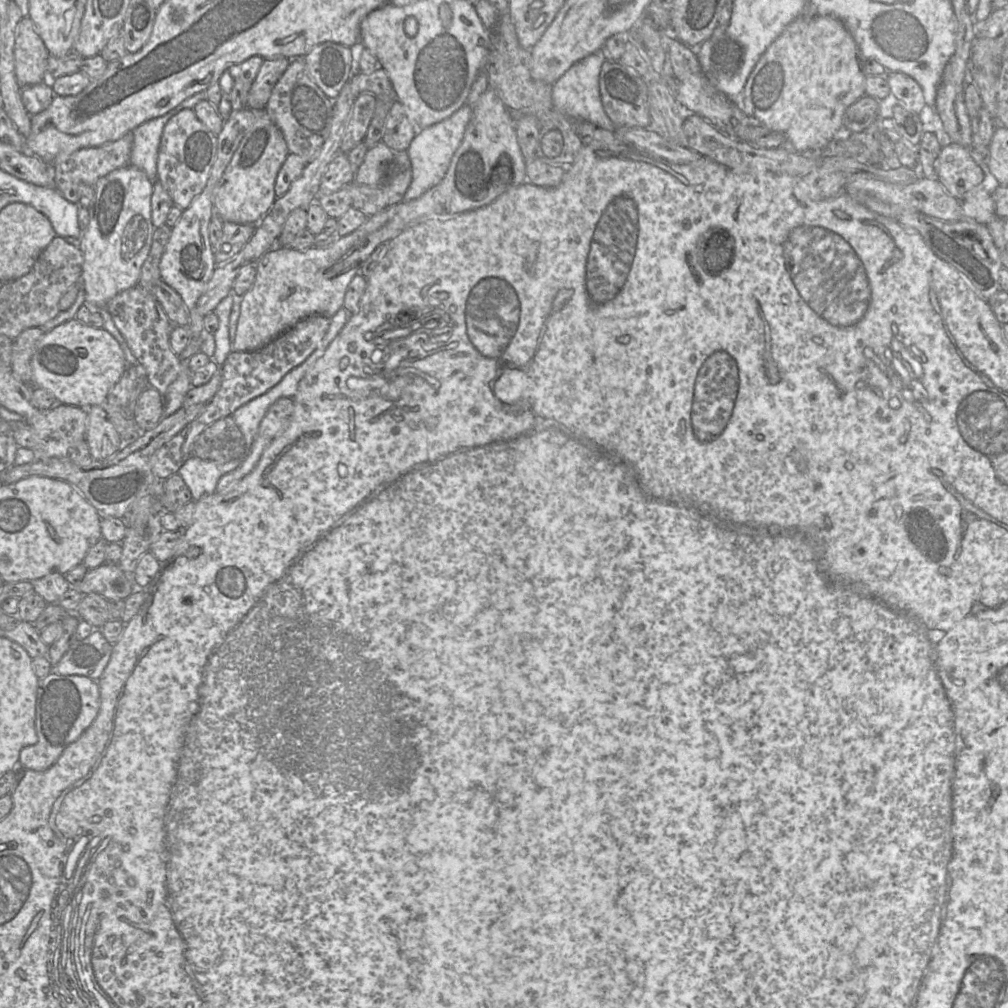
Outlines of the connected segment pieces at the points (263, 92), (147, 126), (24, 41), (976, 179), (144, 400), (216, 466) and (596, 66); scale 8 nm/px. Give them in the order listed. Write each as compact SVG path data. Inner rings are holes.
M285 57L264 59L248 92L247 108L266 110L272 89L286 71L289 64L290 59Z
M205 91L184 100L161 117L151 119L132 131L133 144L130 164L143 171L151 180L157 180L157 159L162 132L166 123L184 109L193 109L200 101L207 99Z
M23 17L18 23L14 44L15 74L20 87L43 82L50 56L32 20Z
M951 142L940 150L936 178L950 195L961 201L968 192L982 182L983 171L972 157L970 148Z
M154 387L145 389L138 398L134 417L140 430L155 428L163 419L164 397Z
M189 457L177 472L189 488L192 501L197 501L216 491L221 476L235 470L244 459L233 459L226 463Z
M593 53L572 65L552 84L552 102L555 111L571 121L584 120L599 128L614 130L614 124L607 116L600 96L599 75L602 64L603 59Z

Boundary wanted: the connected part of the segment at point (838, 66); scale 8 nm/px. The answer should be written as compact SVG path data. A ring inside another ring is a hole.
M799 17L762 54L739 102L753 122L783 133L792 150L814 152L842 132L846 109L866 95L865 77L858 46L840 20Z

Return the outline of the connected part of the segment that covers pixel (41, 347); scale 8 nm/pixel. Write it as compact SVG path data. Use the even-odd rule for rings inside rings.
M77 319L44 334L32 357L33 384L52 392L63 404L104 405L112 387L128 365L118 341L104 328L94 328Z

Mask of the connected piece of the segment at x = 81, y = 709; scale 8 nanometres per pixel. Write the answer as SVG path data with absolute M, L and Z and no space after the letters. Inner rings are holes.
M54 670L44 678L38 679L35 727L37 742L20 751L18 767L33 771L49 769L62 755L65 749L76 741L95 721L101 707L98 680L82 675L61 675Z

